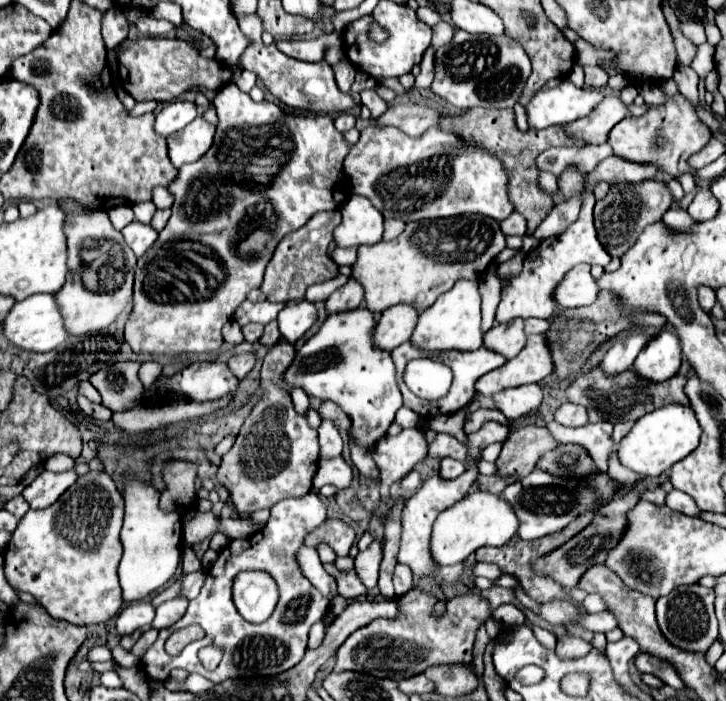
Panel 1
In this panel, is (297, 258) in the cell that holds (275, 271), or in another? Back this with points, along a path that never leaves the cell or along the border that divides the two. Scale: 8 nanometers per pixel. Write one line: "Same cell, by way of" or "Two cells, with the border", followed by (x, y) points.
Same cell, by way of (286, 261)

